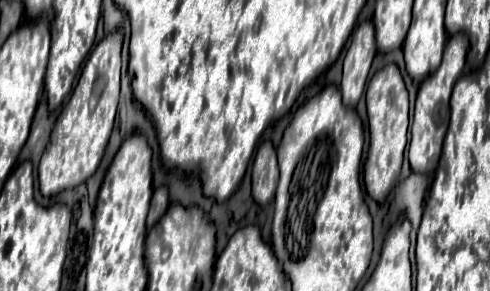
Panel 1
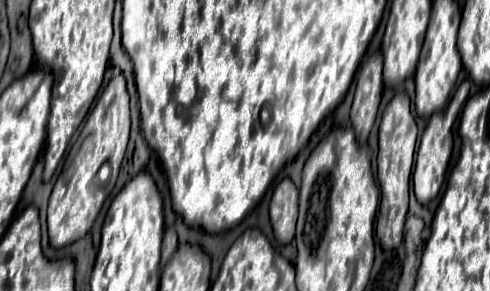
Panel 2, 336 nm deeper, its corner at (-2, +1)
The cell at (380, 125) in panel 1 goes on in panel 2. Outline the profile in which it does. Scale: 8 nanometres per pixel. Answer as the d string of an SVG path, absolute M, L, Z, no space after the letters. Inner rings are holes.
M406 91L396 93L394 99L386 105L378 131L378 183L380 183L380 213L376 223L376 235L382 249L396 249L402 241L402 227L408 211L408 191L410 191L410 167L416 147L416 121L410 113L410 99Z

